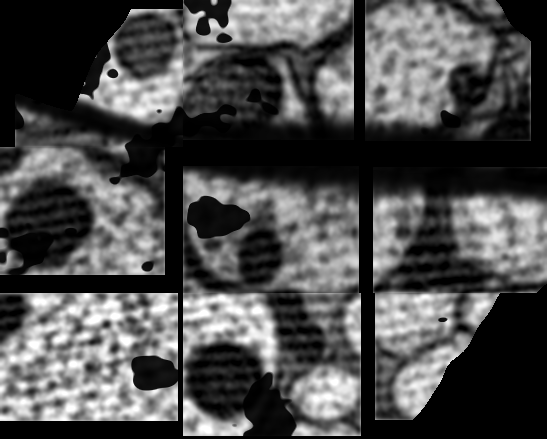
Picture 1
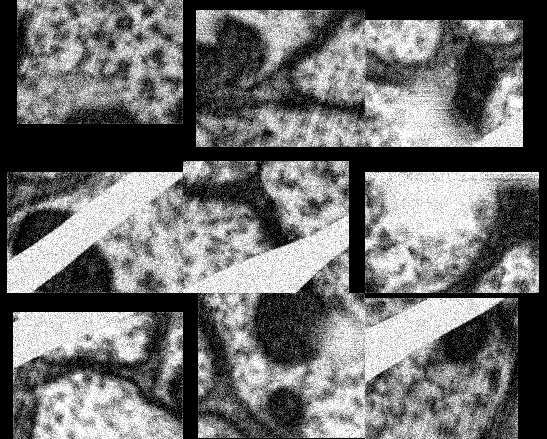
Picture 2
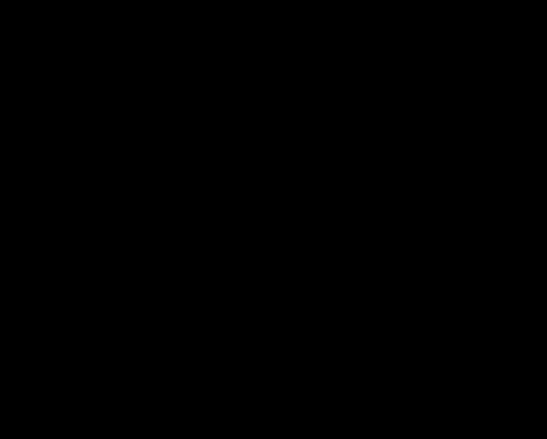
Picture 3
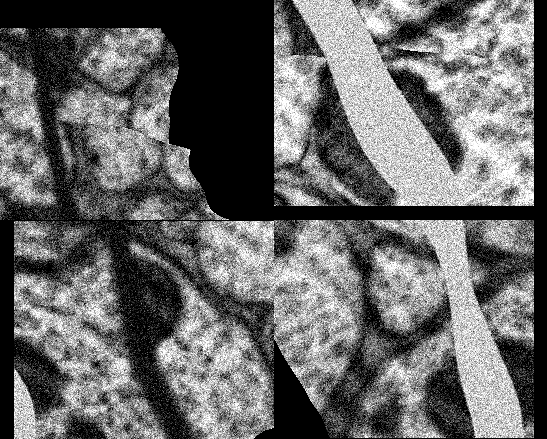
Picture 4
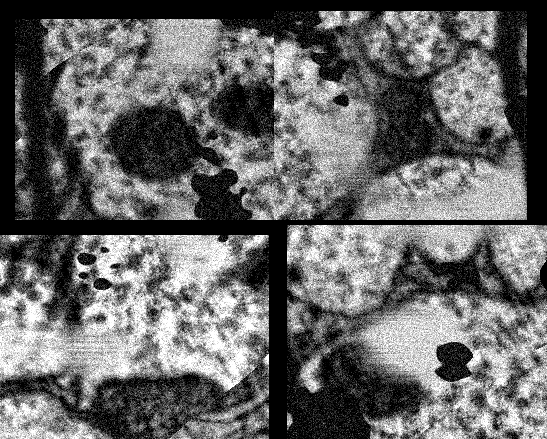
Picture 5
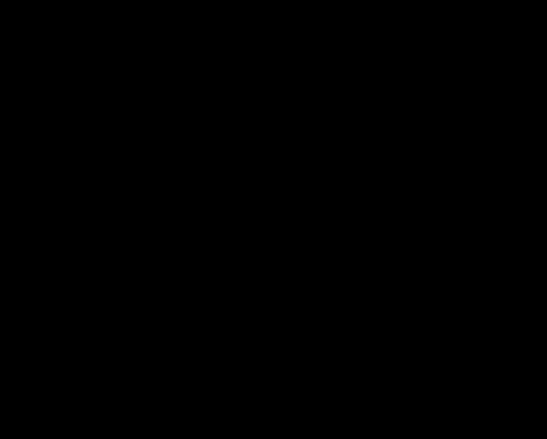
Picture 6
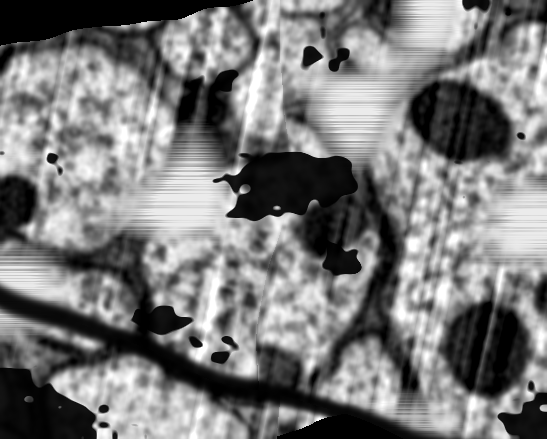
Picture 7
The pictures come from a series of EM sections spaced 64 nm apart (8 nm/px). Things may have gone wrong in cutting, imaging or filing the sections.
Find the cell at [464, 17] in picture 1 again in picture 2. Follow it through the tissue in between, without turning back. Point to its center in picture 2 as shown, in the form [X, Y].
[186, 248]

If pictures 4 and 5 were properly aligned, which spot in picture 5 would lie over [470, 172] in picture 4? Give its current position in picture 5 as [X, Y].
[221, 369]

